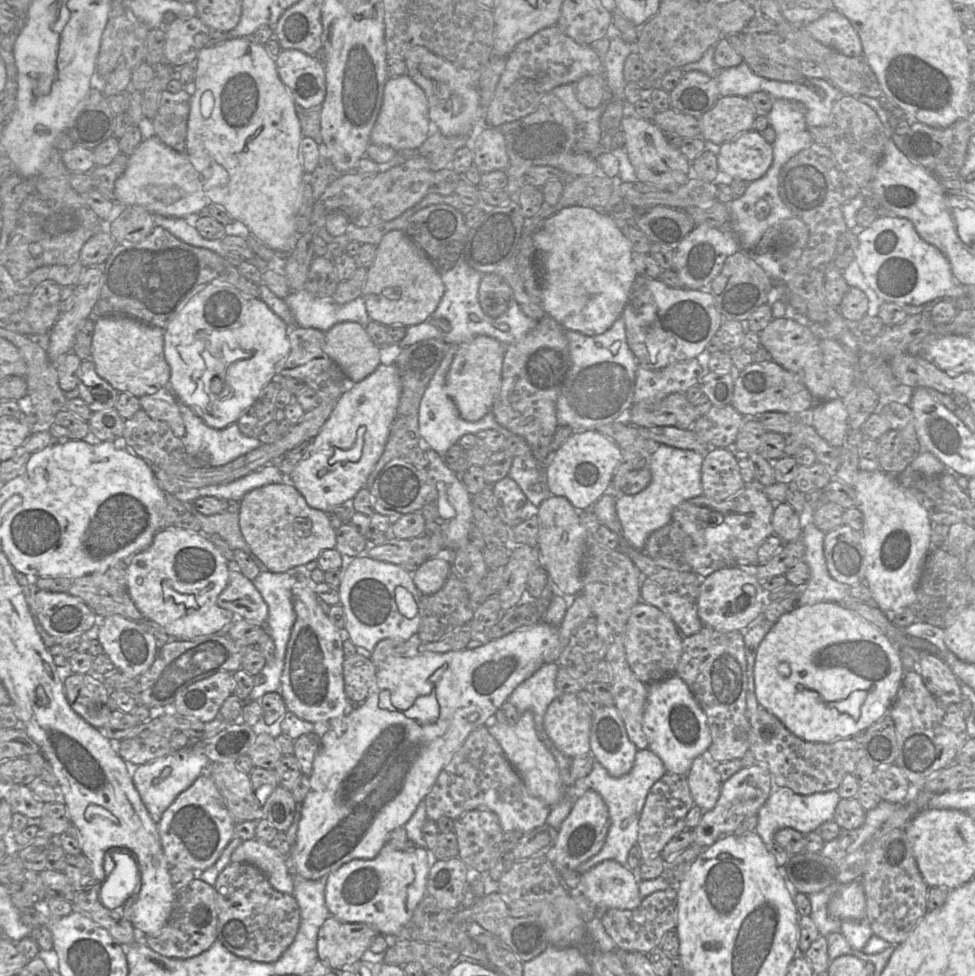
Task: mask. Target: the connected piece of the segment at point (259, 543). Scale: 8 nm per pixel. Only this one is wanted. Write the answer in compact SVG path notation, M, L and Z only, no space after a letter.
M292 483L269 484L248 492L239 502L240 530L251 551L273 573L284 573L316 561L322 551L336 546L335 529L327 513L310 507Z

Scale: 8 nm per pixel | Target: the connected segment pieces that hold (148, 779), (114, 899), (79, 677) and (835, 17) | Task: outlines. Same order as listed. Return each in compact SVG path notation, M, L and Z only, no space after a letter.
M201 741L131 769L132 780L151 818L158 823L175 798L202 775L211 762L201 751Z
M113 850L111 859L114 866L101 884L99 895L106 908L115 909L131 895L139 870L135 858L126 850Z
M94 673L67 674L63 678L66 699L81 718L92 727L101 728L111 717L110 689Z
M836 9L802 28L815 40L848 57L863 55L860 37L851 22Z

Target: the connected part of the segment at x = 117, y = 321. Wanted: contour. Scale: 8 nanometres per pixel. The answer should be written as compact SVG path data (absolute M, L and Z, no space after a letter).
M109 315L96 321L91 360L96 373L119 393L140 398L155 394L169 385L171 370L164 356L164 329L129 316Z

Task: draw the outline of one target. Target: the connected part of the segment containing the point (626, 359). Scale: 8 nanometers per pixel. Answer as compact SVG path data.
M620 316L604 333L588 336L580 332L565 330L571 358L571 368L556 402L558 426L569 426L574 431L596 428L625 419L633 405L638 362L626 339L624 319Z

